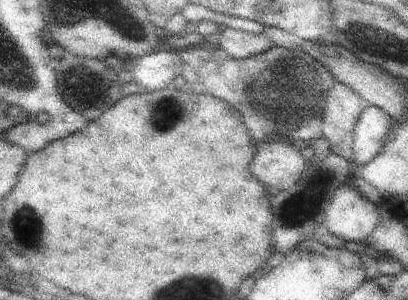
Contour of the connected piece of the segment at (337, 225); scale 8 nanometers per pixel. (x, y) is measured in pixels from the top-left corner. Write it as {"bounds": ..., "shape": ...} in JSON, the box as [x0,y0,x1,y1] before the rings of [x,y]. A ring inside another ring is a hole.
{"bounds":[324,182,383,244],"shape":[[[351,182],[341,184],[335,190],[324,224],[344,242],[365,244],[383,216],[376,204],[357,190]]]}

